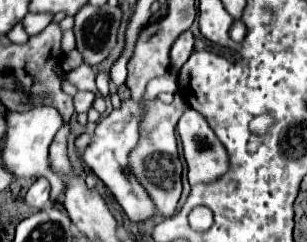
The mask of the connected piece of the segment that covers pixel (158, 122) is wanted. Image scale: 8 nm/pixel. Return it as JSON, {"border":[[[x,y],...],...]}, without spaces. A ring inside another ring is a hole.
{"border":[[[176,95],[170,105],[162,103],[160,99],[144,103],[144,115],[140,121],[140,141],[128,157],[130,173],[138,179],[138,183],[142,183],[158,213],[174,213],[182,193],[182,163],[178,159],[174,129],[186,107],[188,103],[186,99],[182,99],[182,95]]]}

